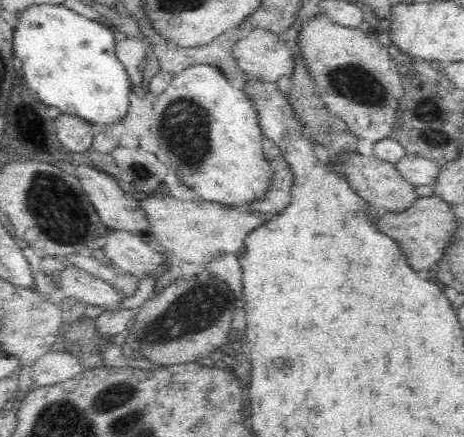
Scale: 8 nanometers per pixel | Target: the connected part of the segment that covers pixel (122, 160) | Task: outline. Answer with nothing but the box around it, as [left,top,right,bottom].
[110,145,170,194]

